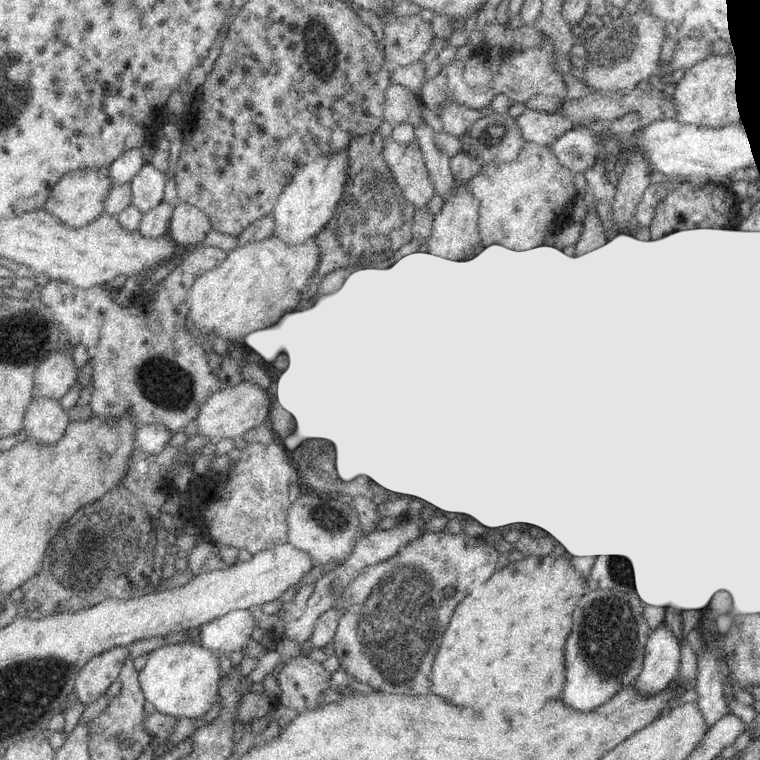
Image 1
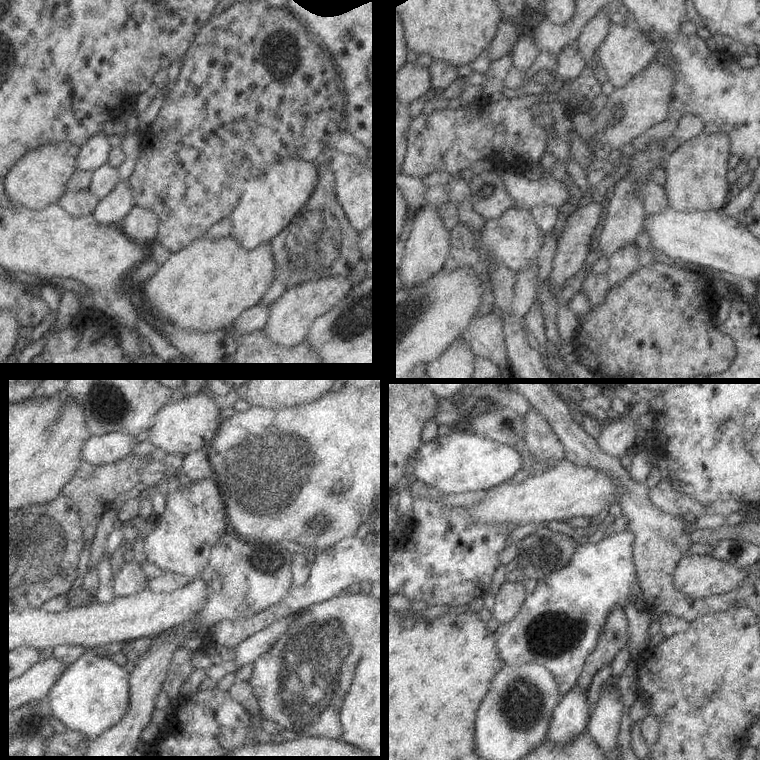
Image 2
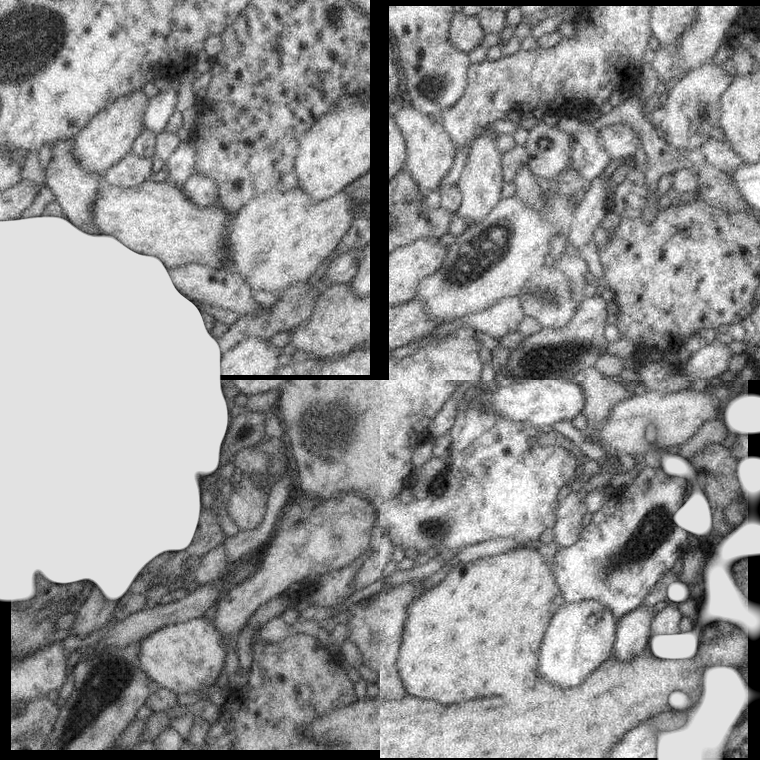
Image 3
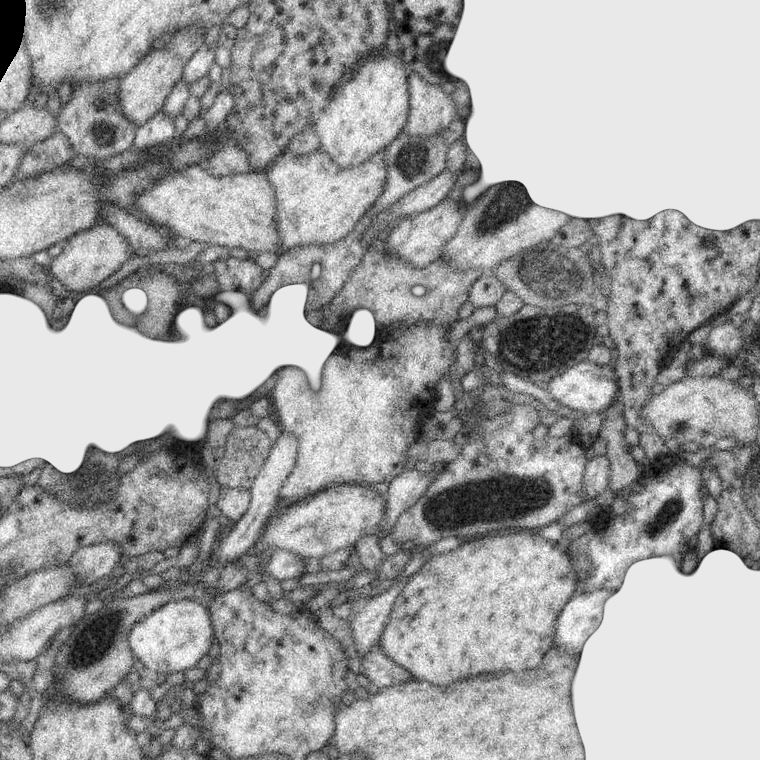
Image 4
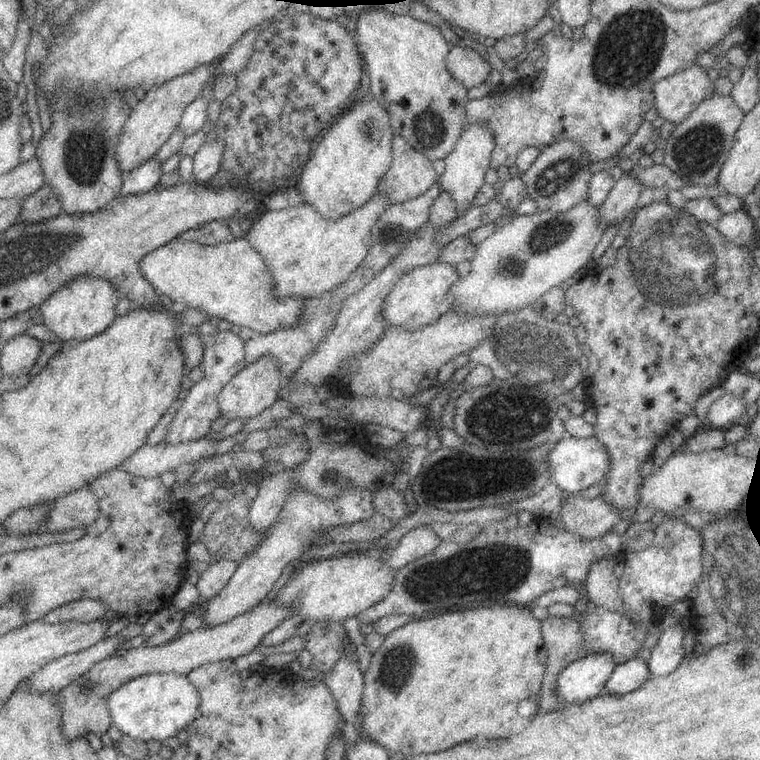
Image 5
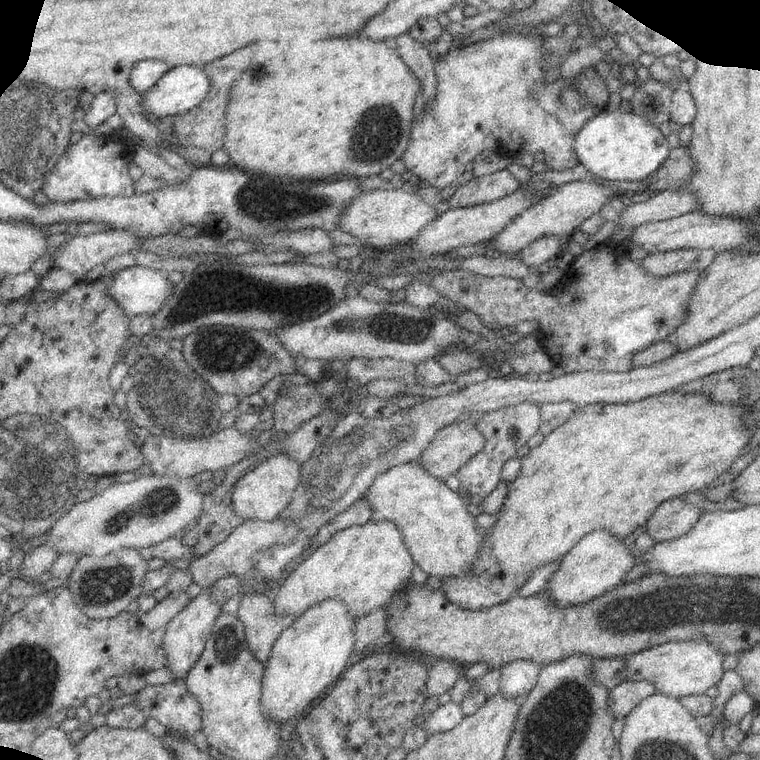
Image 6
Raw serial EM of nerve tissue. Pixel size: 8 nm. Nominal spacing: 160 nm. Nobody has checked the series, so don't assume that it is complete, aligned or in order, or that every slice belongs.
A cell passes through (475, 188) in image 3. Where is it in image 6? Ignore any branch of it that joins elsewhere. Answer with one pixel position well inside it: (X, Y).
(184, 637)

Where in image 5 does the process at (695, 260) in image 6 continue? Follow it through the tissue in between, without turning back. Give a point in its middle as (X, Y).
(89, 610)

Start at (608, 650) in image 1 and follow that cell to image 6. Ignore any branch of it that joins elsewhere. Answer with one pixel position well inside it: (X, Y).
(181, 88)

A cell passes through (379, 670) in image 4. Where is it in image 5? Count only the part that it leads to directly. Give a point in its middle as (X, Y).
(369, 756)

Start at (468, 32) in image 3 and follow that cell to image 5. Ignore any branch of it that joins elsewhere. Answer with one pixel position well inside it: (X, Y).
(470, 68)

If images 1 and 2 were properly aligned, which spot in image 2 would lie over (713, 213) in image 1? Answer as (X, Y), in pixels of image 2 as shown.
(675, 301)

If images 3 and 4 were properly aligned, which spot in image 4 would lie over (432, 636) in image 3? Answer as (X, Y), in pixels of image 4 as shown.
(429, 616)

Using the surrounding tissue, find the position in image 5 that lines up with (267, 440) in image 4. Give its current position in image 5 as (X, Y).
(236, 508)

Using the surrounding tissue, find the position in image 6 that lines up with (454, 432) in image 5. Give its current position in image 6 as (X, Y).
(278, 350)

